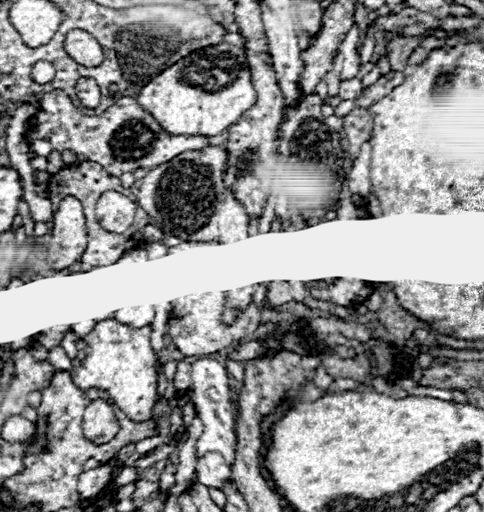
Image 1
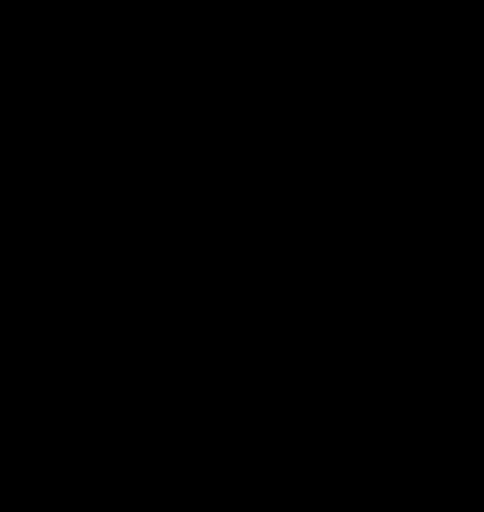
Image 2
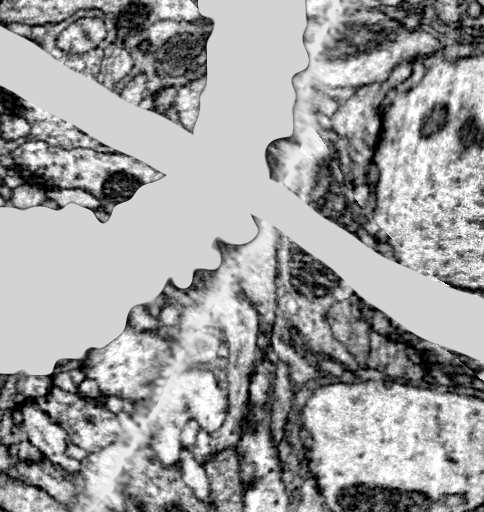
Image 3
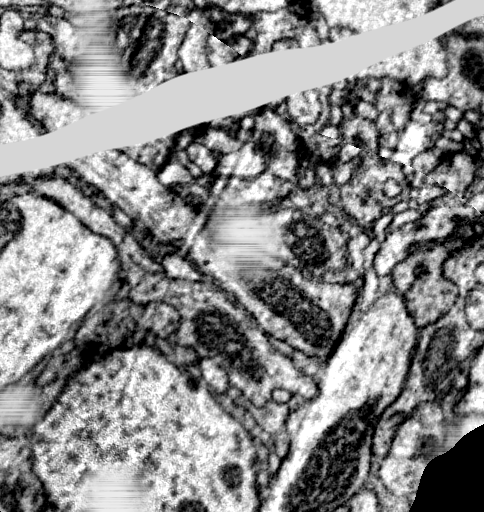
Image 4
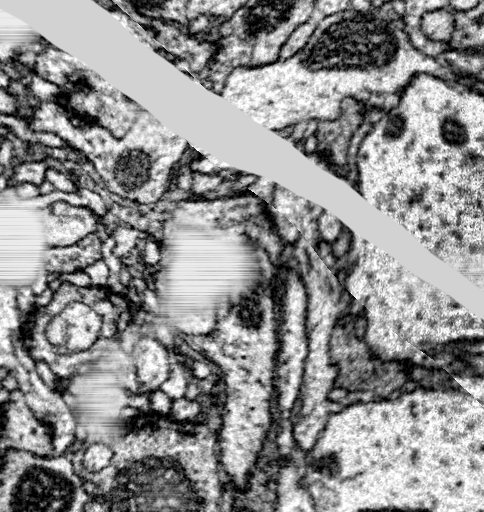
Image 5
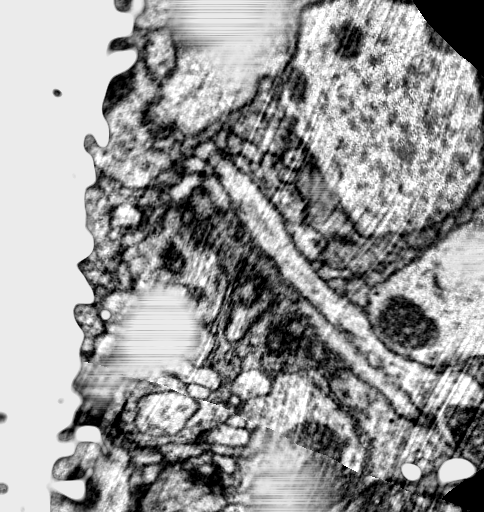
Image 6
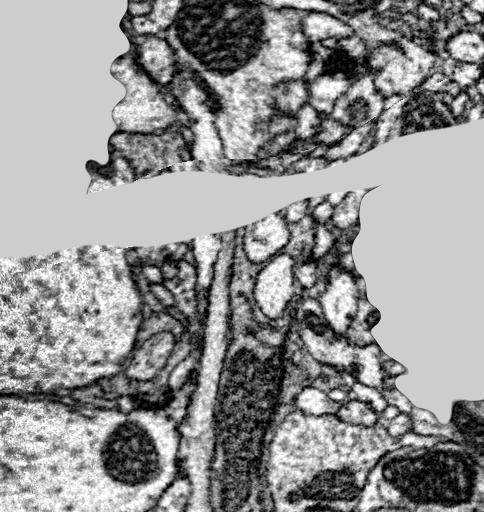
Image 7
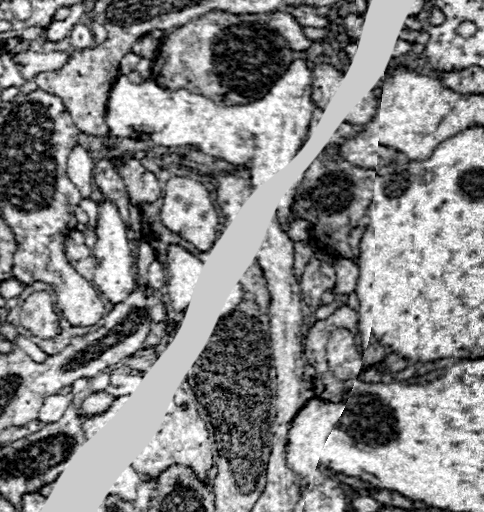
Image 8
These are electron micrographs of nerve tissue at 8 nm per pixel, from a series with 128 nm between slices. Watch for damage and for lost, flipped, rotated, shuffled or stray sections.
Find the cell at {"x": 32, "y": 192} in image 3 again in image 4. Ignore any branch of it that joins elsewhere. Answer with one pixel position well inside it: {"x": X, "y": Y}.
{"x": 446, "y": 146}

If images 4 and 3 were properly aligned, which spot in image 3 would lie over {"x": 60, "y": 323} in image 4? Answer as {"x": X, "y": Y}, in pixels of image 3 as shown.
{"x": 409, "y": 400}

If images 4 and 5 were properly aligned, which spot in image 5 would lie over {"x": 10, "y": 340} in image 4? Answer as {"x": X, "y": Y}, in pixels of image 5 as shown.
{"x": 453, "y": 434}

